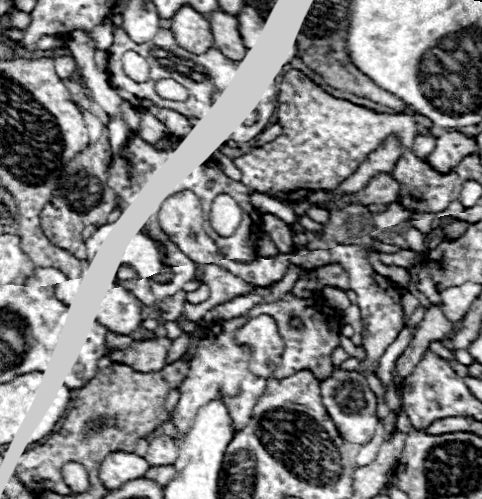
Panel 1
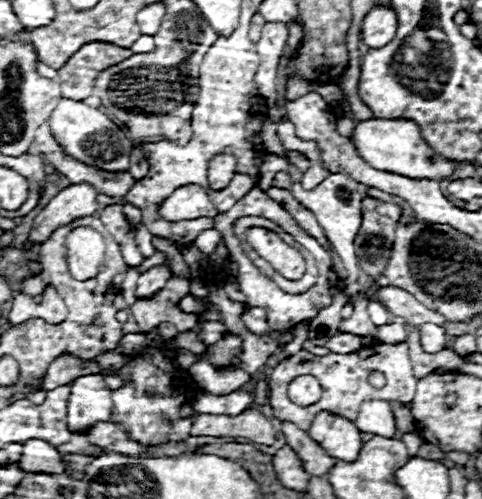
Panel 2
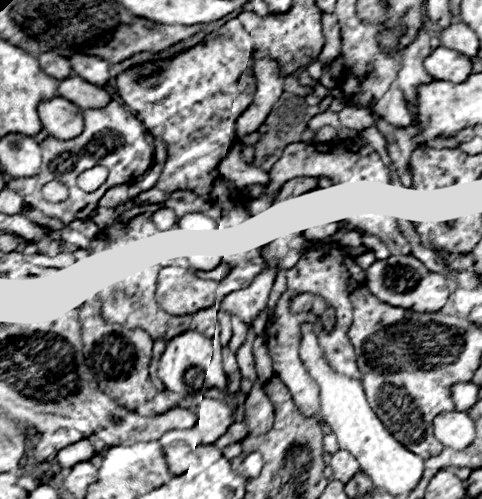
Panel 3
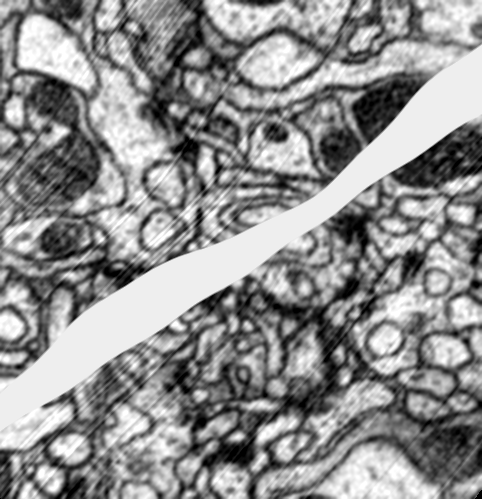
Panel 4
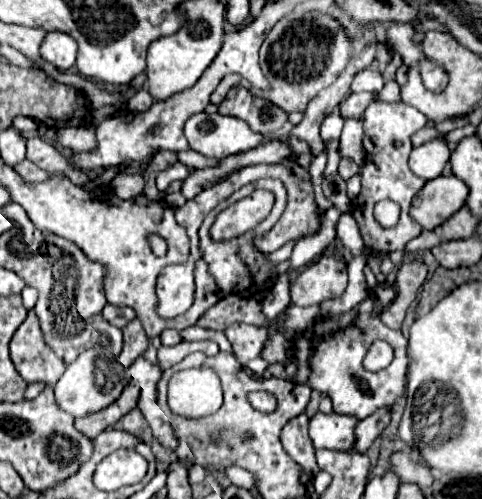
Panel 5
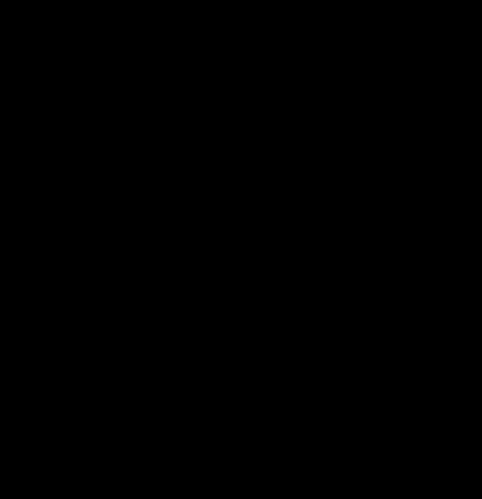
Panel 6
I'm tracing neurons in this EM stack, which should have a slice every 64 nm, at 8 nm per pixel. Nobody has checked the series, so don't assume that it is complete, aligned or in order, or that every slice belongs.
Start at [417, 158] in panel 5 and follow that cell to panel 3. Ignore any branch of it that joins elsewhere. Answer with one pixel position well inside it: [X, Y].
[21, 155]

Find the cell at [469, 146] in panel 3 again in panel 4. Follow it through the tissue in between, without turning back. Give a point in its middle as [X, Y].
[3, 358]

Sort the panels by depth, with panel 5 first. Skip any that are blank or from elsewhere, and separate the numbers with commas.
5, 2, 4, 1, 3

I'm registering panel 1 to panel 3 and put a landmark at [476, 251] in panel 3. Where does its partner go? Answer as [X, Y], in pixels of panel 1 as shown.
[416, 437]

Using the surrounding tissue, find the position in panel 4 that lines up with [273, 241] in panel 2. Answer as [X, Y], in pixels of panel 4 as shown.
[253, 212]

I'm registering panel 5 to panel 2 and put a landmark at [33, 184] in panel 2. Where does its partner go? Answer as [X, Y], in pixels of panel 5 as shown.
[131, 441]

